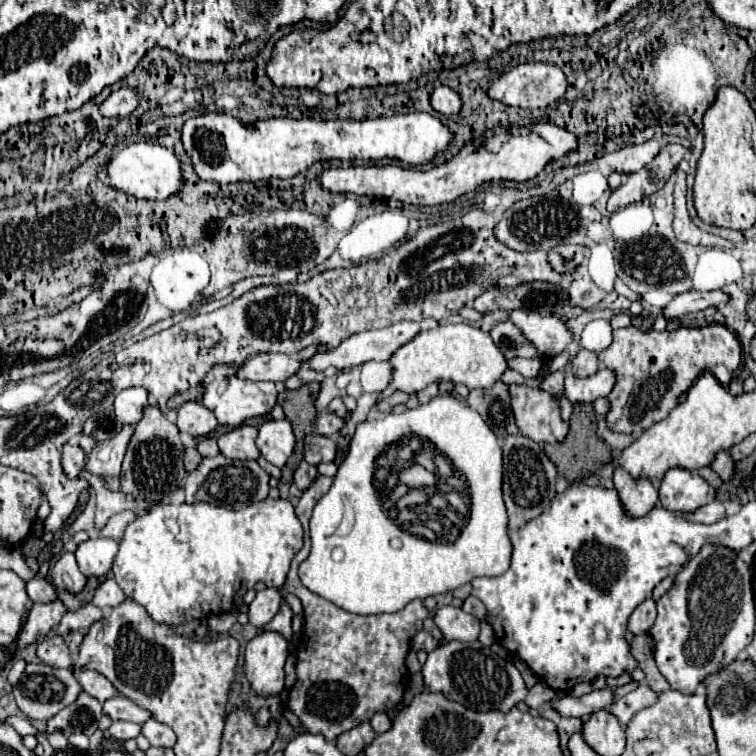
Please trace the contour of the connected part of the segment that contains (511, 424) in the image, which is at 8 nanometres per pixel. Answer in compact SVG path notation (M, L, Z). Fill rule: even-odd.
M497 381L489 389L473 389L467 397L467 403L483 417L483 421L497 433L499 439L519 433L509 405L509 391L505 383Z

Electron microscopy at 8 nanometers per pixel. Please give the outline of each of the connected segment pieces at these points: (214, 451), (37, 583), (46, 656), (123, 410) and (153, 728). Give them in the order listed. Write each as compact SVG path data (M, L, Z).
M201 437L199 445L197 445L197 451L201 453L201 457L217 457L219 455L217 441L211 439L211 437Z
M45 579L27 581L27 595L31 597L33 603L45 603L45 601L53 601L53 597L57 597L53 587Z
M53 635L53 637L45 637L43 641L37 643L37 657L49 665L49 667L71 667L71 655L69 649L63 641L63 637Z
M141 387L125 389L115 397L115 415L122 425L135 425L147 407L147 391Z
M149 719L147 723L143 723L143 731L141 731L147 741L153 745L153 747L173 747L175 745L175 733L173 729L169 729L167 725L163 723L157 723L153 719Z

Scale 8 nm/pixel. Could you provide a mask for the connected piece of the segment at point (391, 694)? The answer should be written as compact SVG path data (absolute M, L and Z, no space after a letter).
M317 475L313 485L303 491L299 503L295 505L295 515L305 529L305 547L291 561L285 581L285 591L301 599L305 615L305 635L297 655L297 683L289 693L287 707L297 715L307 733L321 733L327 741L335 741L353 725L369 721L373 713L389 711L395 703L399 703L409 679L409 671L405 667L409 643L423 629L423 619L429 617L429 611L419 599L411 601L397 613L367 617L353 615L301 585L297 567L309 555L309 517L313 505L329 491L331 483L333 477Z

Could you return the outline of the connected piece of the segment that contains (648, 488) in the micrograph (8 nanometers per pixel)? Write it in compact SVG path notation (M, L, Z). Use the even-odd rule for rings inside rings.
M617 467L613 473L615 489L621 493L621 501L625 501L625 509L629 509L629 515L641 517L641 513L647 513L657 505L657 487L647 477L631 477L623 467Z

